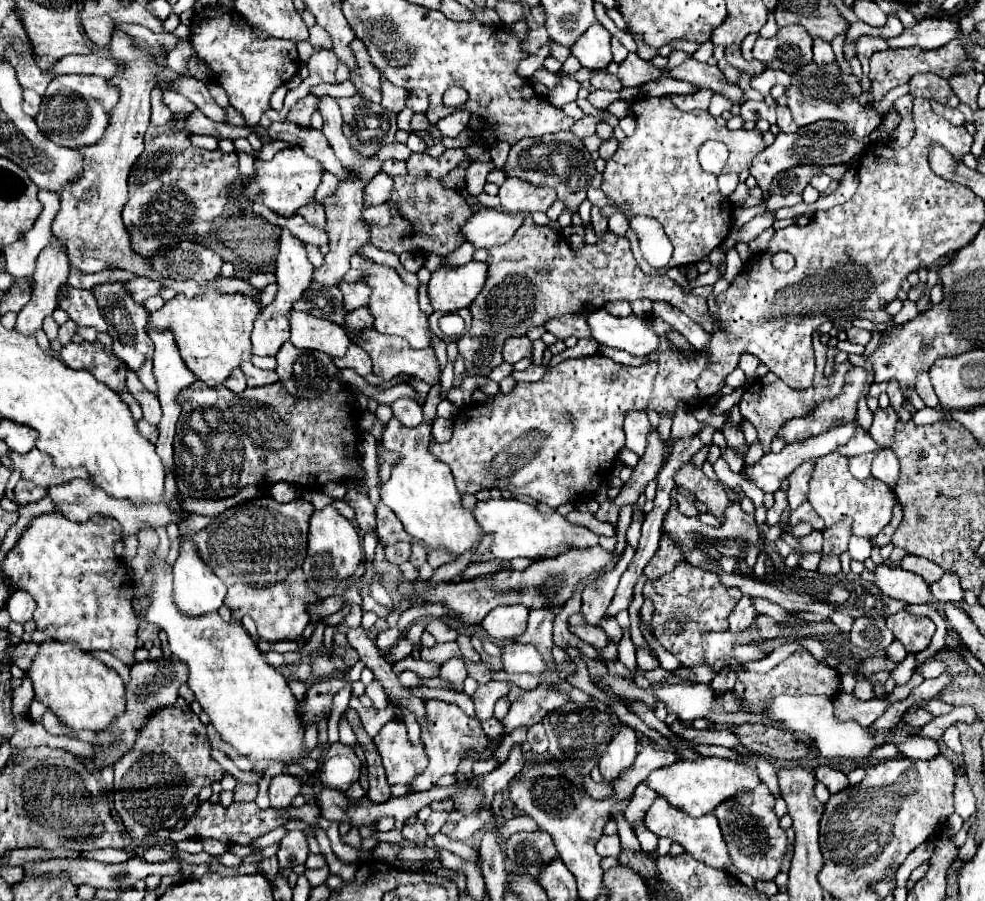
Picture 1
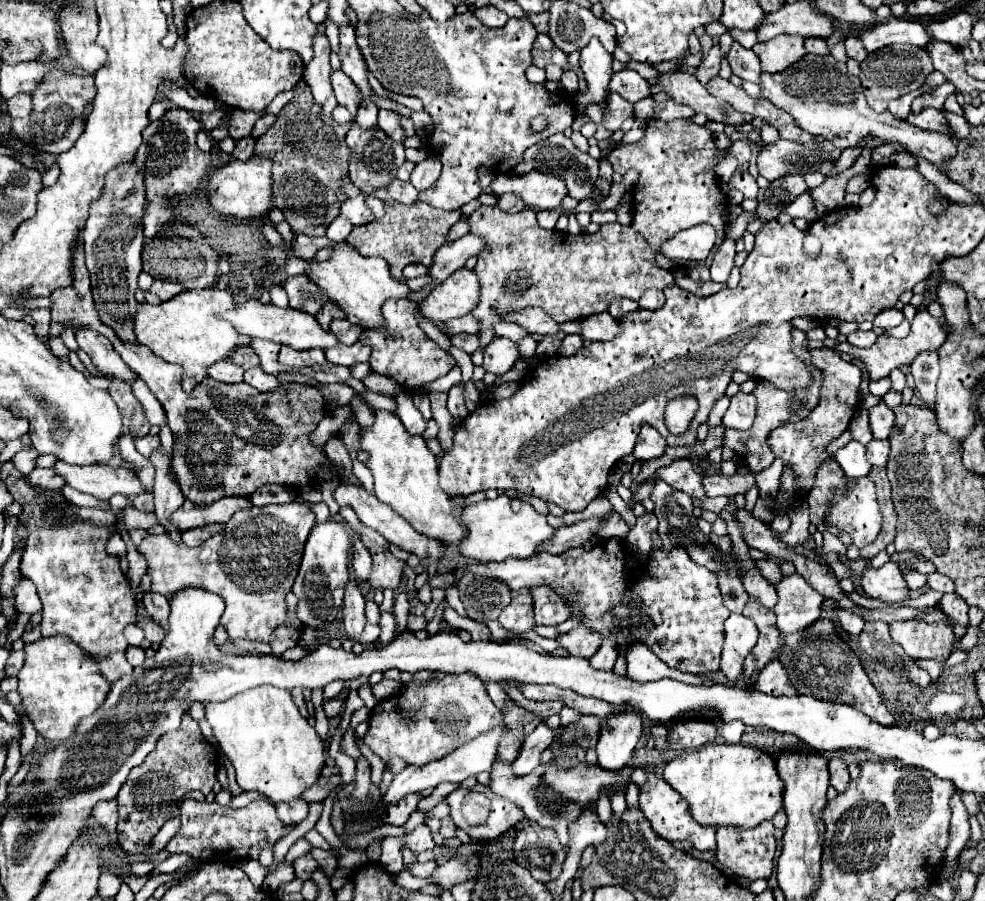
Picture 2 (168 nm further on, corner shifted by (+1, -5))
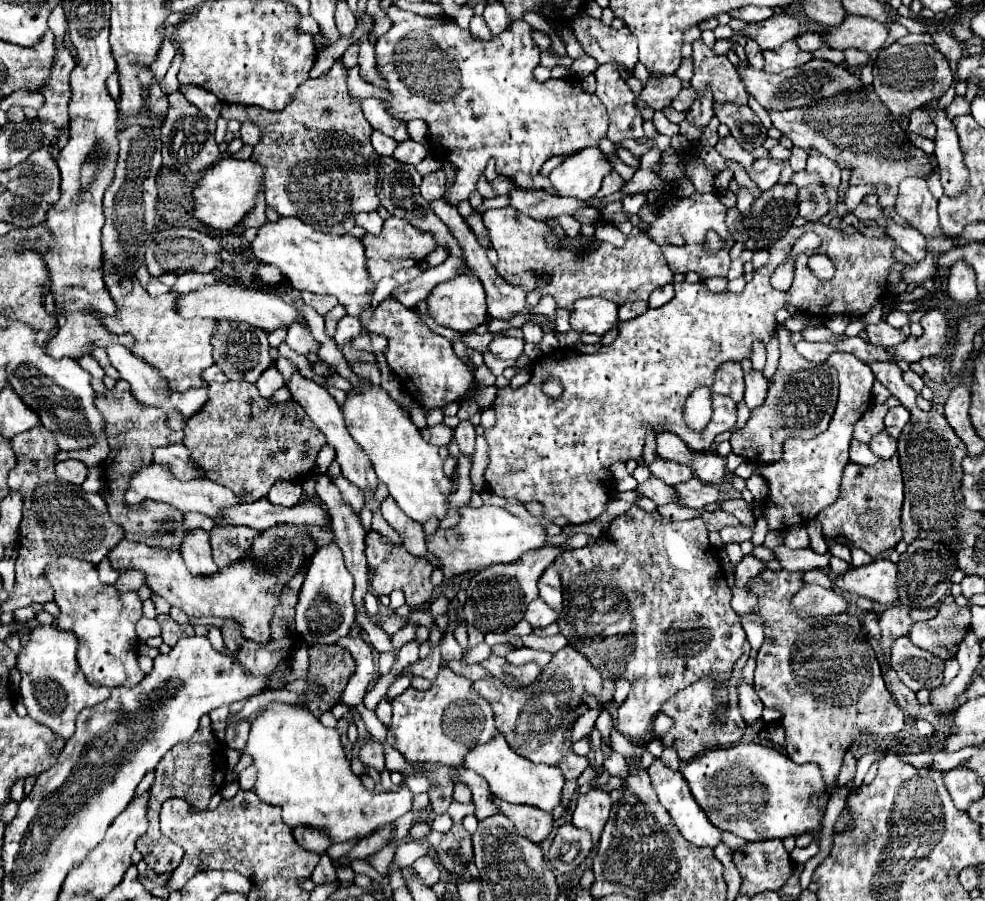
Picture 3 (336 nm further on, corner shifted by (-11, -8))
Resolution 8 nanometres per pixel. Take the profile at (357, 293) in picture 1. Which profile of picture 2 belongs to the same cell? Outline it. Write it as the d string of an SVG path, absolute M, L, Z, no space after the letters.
M326 302L326 304L322 306L322 310L316 314L316 320L318 320L318 324L320 324L322 328L328 328L328 324L330 324L334 318L346 318L346 316L344 316L344 312L342 312L336 304L332 304L332 302Z

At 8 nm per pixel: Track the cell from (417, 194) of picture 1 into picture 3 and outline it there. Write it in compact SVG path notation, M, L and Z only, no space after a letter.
M398 217L386 219L382 233L380 235L364 235L362 243L364 243L366 255L368 255L368 271L374 281L380 281L386 275L392 277L398 269L408 269L408 267L420 265L426 259L426 255L430 255L438 247L434 235L420 231L420 229L408 225L406 219L398 219Z

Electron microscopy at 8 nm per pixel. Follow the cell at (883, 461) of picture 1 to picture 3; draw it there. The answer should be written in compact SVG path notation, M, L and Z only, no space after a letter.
M878 433L876 437L872 437L870 441L870 449L880 457L880 459L888 459L892 455L896 455L898 451L898 443L894 437L890 437L888 433Z

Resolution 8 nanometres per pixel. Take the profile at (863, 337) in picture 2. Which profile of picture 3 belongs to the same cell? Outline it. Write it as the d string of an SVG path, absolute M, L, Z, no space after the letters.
M888 323L868 325L866 335L868 335L868 341L872 345L880 345L880 347L894 347L894 345L898 345L898 343L902 343L906 339L900 329L894 329Z

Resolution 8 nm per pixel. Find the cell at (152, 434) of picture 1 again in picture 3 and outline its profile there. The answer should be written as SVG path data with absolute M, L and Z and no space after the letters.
M166 445L154 449L154 463L168 463L172 465L172 471L176 477L184 479L198 479L202 473L190 463L190 451L182 445Z

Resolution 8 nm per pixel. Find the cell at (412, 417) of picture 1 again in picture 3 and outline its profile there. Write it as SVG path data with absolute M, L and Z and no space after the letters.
M438 423L438 425L432 425L432 427L424 427L422 437L432 445L448 445L454 437L454 431L448 429L444 423Z

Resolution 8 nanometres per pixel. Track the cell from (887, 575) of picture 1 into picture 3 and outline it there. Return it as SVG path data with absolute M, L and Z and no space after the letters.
M876 559L870 565L850 569L840 575L836 585L844 591L868 597L880 605L898 603L898 585L896 585L896 565L890 559Z

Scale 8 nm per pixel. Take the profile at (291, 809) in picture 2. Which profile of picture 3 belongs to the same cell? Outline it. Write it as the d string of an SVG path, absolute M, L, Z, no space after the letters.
M300 827L300 831L294 831L294 839L304 849L316 851L320 855L332 845L332 841L328 839L328 833L326 831L312 831L312 827Z

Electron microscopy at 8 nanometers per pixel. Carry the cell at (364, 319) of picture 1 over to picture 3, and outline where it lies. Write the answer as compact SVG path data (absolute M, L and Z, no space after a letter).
M346 315L340 323L338 323L338 329L336 329L336 335L334 335L334 341L338 345L338 349L344 347L344 343L356 339L358 335L362 335L362 327L360 327L360 319L358 317L350 317Z

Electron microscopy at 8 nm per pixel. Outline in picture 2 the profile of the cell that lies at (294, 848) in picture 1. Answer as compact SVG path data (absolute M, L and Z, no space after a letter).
M306 854L306 856L301 856L293 862L293 867L295 874L302 881L310 880L313 872L318 867L317 862L311 856L311 854Z

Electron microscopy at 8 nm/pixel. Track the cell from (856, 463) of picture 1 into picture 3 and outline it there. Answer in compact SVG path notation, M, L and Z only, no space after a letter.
M852 441L850 445L850 461L856 463L856 465L874 465L878 461L878 457L870 451L870 447L866 443L860 443L860 441Z

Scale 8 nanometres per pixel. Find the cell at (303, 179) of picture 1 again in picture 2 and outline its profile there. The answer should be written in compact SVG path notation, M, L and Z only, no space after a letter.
M252 156L250 160L230 160L216 168L206 182L206 192L208 192L208 202L212 210L224 218L240 218L240 220L250 220L250 218L260 218L272 208L272 182L270 182L270 168L272 160L262 158L262 156Z

